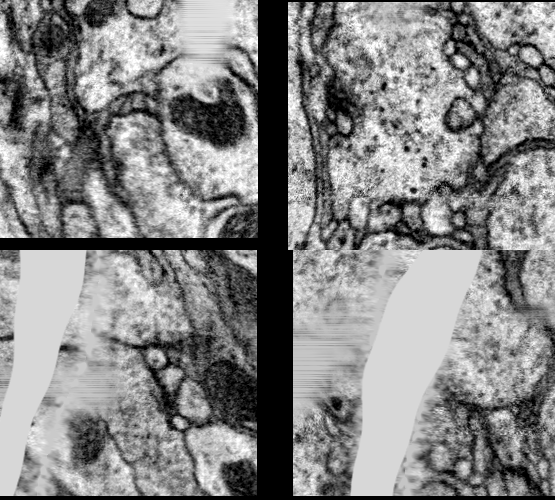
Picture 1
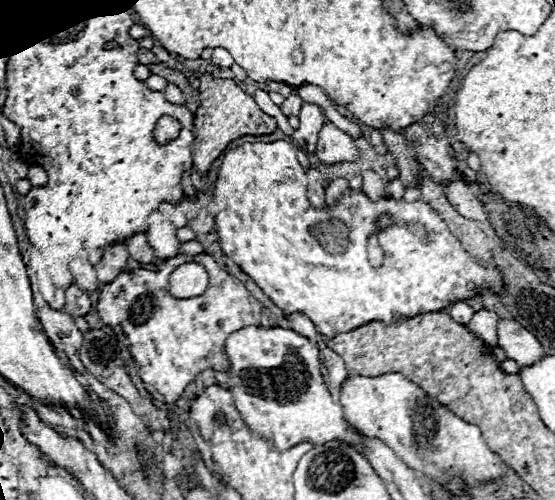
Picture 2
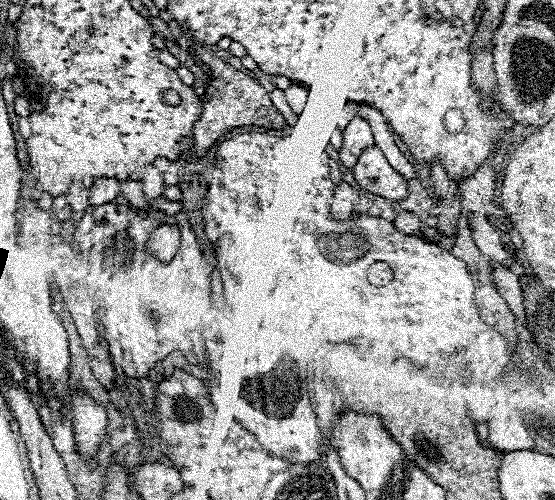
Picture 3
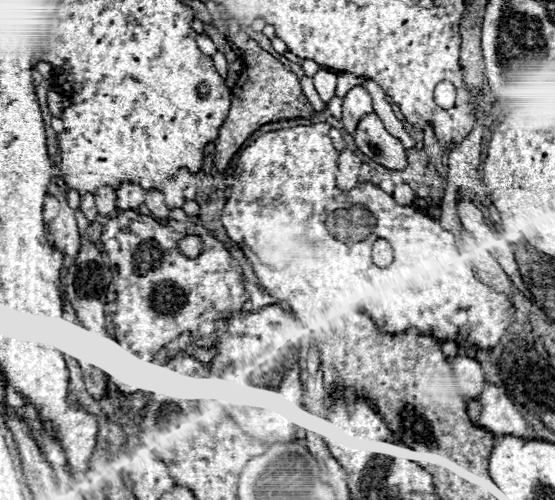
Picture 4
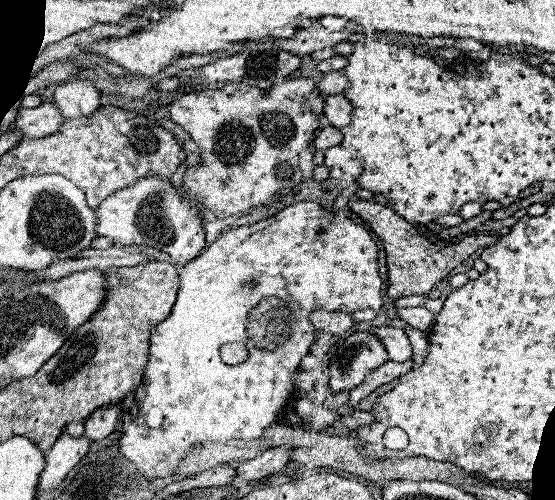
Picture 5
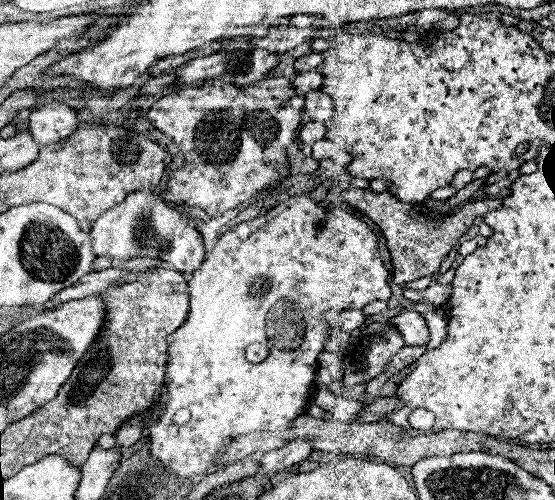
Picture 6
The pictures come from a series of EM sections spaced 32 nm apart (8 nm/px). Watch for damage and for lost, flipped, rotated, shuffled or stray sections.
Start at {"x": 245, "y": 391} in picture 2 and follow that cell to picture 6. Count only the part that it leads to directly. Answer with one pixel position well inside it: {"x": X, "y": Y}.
{"x": 142, "y": 227}

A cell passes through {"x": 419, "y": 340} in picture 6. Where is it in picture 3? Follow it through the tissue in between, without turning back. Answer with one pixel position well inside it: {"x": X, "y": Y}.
{"x": 357, "y": 135}

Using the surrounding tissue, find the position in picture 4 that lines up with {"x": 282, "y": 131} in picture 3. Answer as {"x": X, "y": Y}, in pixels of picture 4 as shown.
{"x": 310, "y": 122}

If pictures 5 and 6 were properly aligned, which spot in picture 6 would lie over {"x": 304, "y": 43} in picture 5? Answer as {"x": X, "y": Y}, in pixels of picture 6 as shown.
{"x": 276, "y": 41}

